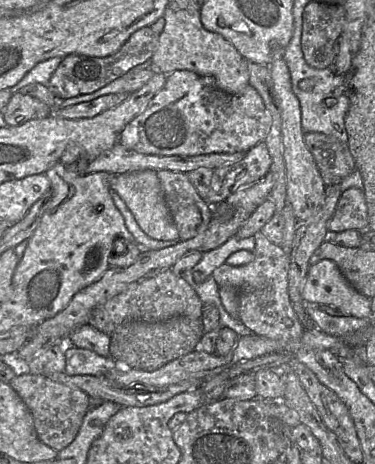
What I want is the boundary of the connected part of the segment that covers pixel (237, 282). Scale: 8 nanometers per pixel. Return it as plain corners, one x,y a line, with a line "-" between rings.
261,231
253,237
253,260
243,266
224,263
214,270
213,277
219,287
232,286
238,290
238,318
253,334
279,342
300,341
306,327
297,318
288,293
288,251
272,243

